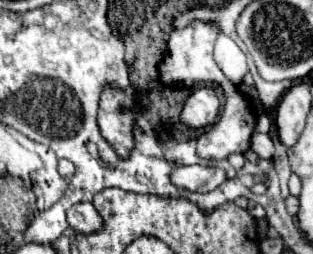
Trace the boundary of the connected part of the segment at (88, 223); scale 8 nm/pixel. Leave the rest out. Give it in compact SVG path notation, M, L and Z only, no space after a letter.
M78 203L76 207L68 209L68 223L76 233L90 235L90 233L98 233L104 221L92 203Z

